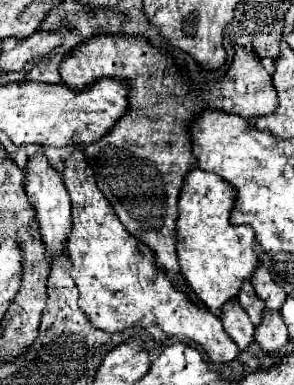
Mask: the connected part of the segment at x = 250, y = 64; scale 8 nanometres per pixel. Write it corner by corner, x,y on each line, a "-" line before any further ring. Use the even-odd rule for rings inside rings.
100,34
100,36
94,36
94,38
90,38
90,40
84,40
84,42
80,42
80,46
74,48
74,52
70,52
70,54
60,62
60,76
62,76
62,82
68,84
68,86
74,88
74,90
82,90
84,86
90,86
92,82
96,82
98,78
104,78
104,76
122,78
122,80
126,80
126,82
132,86
132,88
130,88
130,98
132,98
132,100
130,100
130,110
126,112
126,116
124,116
102,140
98,140
96,144
84,146
84,154
86,154
86,158
88,158
92,170
96,172
96,184
98,184
98,188
100,188
100,190
104,192
104,196
112,202
112,206
114,206
114,210
116,210
120,222
124,224
124,228
126,228
134,238
138,238
138,240
142,240
144,244
150,246
150,250
152,250
154,256
156,256
156,264
160,264
162,268
166,268
168,278
172,278
180,290
184,290
184,286
180,286
180,270
178,270
178,258
176,258
176,212
178,212
178,210
176,210
176,204
178,204
178,192
180,192
180,186
182,186
182,180
184,180
186,172
192,170
192,168
196,168
194,156
192,156
192,148
190,148
190,136
188,136
188,126
190,126
190,122
192,122
204,108
218,108
218,110
222,110
222,112
226,112
226,114
240,114
240,116
246,118
250,124
254,124
254,118
272,114
272,112
278,108
278,96
276,96
276,92
274,92
270,74
268,74
268,70
262,66
260,58
256,58
254,52
248,52
244,46
238,46
238,44
234,46
234,50
236,50
236,52
234,52
232,64
228,66
228,70
226,70
224,74
218,74
218,72
216,72
216,74
204,74
204,78
192,78
190,74
184,74
184,72
180,70
180,66
176,66
176,62
174,62
172,56
168,56
168,54
162,52
160,48
154,48
144,36
128,36
128,34
124,34
124,36
120,36
120,34
116,34
116,36
112,36
112,34
-
148,112
152,112
152,126
126,126
126,124
134,124
134,122
148,120

